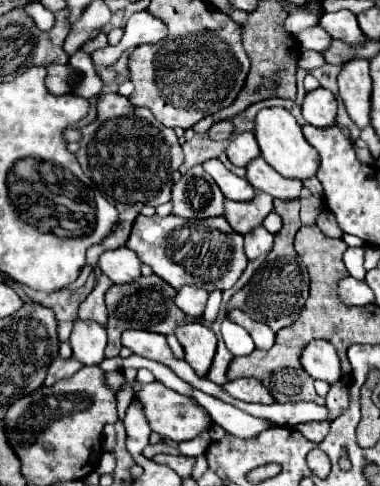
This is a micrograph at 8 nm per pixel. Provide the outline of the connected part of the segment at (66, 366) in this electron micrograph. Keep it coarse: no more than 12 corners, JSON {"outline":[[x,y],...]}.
{"outline":[[75,357],[55,359],[49,365],[43,385],[71,377],[83,363]]}

